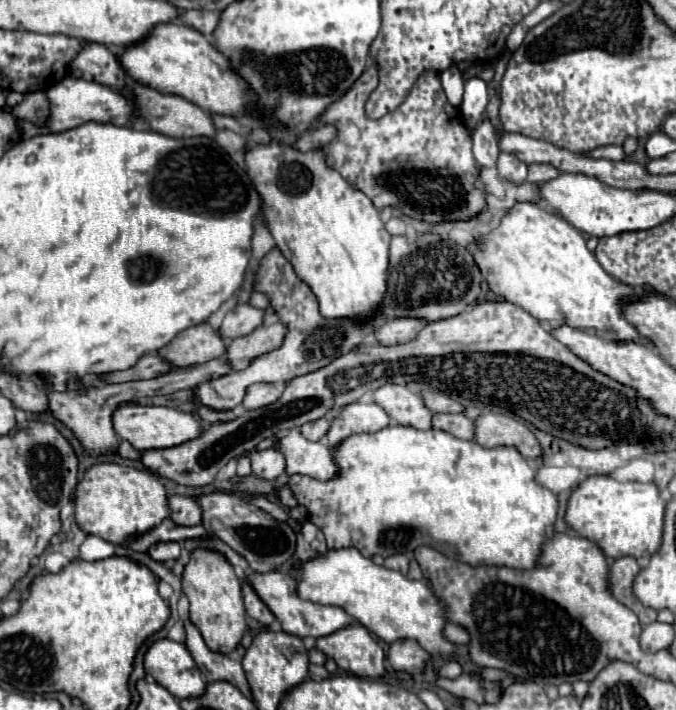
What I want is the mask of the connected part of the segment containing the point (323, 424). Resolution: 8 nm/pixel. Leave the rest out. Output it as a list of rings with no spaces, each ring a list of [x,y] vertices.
[[[321,417],[321,419],[313,421],[313,423],[305,423],[305,425],[301,427],[301,433],[303,433],[307,439],[311,439],[311,441],[319,441],[321,437],[327,435],[329,427],[331,427],[331,421],[325,419],[325,417]]]

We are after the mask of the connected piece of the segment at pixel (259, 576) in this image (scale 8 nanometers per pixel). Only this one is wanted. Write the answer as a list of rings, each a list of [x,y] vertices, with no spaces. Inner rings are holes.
[[[277,569],[267,573],[249,573],[245,575],[245,581],[253,587],[253,591],[257,591],[257,595],[261,595],[261,601],[273,611],[285,633],[297,637],[323,637],[353,623],[353,619],[341,607],[327,607],[313,601],[303,601],[297,593],[297,579],[289,573],[279,573]]]

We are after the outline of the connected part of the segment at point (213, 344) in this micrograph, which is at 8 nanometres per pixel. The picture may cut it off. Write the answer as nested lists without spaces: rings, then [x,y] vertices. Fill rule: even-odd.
[[[201,323],[177,335],[169,345],[159,349],[159,355],[175,367],[191,367],[223,357],[227,351],[225,339],[209,323]]]

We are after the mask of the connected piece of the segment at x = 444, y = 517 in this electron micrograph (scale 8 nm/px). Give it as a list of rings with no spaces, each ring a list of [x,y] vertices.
[[[389,425],[377,433],[361,433],[361,435],[351,435],[349,439],[345,439],[339,449],[333,453],[335,461],[341,469],[341,475],[333,481],[317,481],[305,475],[293,475],[289,479],[291,491],[295,493],[295,499],[299,501],[299,505],[305,505],[309,509],[309,521],[315,523],[325,539],[327,539],[327,547],[329,549],[345,549],[345,547],[355,547],[357,551],[361,551],[365,557],[373,557],[373,555],[381,555],[391,557],[397,553],[405,553],[405,551],[413,551],[415,547],[427,545],[437,549],[439,553],[463,561],[467,565],[503,565],[503,567],[513,567],[513,569],[533,569],[537,567],[537,559],[541,557],[541,547],[547,543],[547,529],[555,525],[557,521],[557,511],[559,511],[559,499],[553,491],[549,491],[547,487],[539,485],[535,481],[537,477],[537,469],[533,465],[529,465],[529,461],[515,449],[515,447],[481,447],[475,441],[463,441],[457,439],[455,435],[441,431],[441,429],[427,429],[427,431],[419,431],[415,427],[403,427],[403,425]]]

